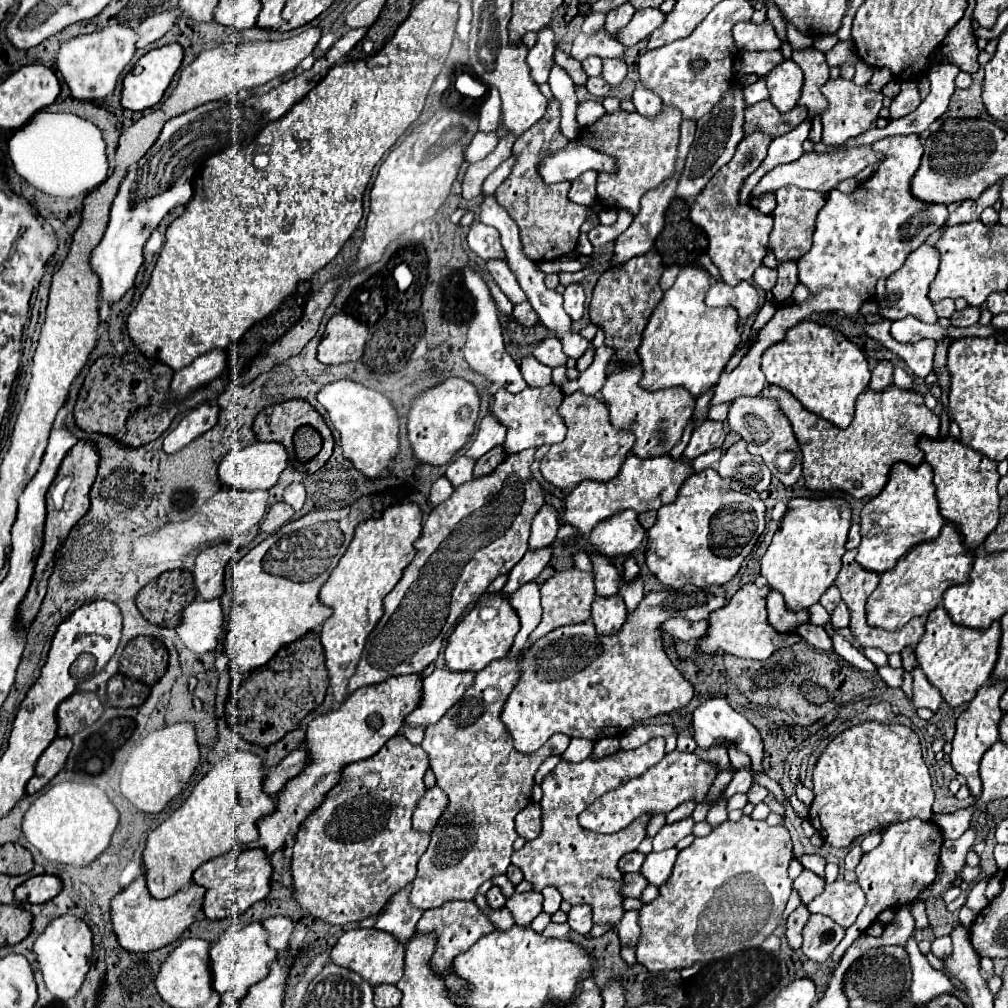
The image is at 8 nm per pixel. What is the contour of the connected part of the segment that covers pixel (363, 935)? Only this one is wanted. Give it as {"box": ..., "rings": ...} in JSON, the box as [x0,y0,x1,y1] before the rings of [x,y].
{"box":[330,927,404,987],"rings":[[[360,927],[360,929],[346,931],[338,939],[334,949],[330,951],[330,959],[334,965],[340,965],[340,967],[356,971],[358,975],[364,975],[364,979],[368,979],[368,983],[372,983],[372,987],[382,985],[382,983],[396,985],[402,979],[404,947],[396,941],[394,935],[388,935],[376,927],[370,927],[370,929]]]}

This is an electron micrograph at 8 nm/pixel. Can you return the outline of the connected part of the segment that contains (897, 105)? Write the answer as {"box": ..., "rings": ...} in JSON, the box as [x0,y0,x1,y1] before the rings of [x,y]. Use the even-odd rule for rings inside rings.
{"box":[890,81,922,119],"rings":[[[902,81],[902,91],[892,99],[890,105],[890,117],[898,119],[908,113],[912,113],[922,103],[918,83],[916,81]]]}

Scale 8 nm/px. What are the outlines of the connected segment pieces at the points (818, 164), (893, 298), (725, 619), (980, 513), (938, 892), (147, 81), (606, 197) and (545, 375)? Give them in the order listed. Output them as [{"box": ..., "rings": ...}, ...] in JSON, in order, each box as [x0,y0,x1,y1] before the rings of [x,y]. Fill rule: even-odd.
[{"box":[752,145,884,197],"rings":[[[862,145],[862,147],[840,147],[840,149],[834,149],[830,153],[806,153],[798,161],[792,161],[792,163],[786,163],[786,165],[778,165],[770,173],[766,173],[760,179],[760,183],[754,187],[752,195],[758,197],[758,195],[768,193],[768,191],[778,191],[780,187],[786,187],[786,185],[796,185],[800,189],[814,189],[814,191],[828,193],[840,181],[844,181],[848,177],[856,177],[868,165],[878,165],[882,161],[884,161],[884,155],[878,153],[878,151],[874,151],[870,145]]]},{"box":[876,243,938,323],"rings":[[[926,243],[920,245],[912,255],[908,255],[904,267],[888,277],[888,281],[886,281],[886,295],[884,297],[876,295],[878,315],[884,317],[884,319],[890,319],[890,321],[914,315],[920,321],[936,323],[938,317],[934,313],[932,301],[928,299],[928,285],[934,281],[936,271],[938,271],[938,251],[932,245],[926,245]]]},{"box":[696,583,800,659],"rings":[[[754,583],[742,585],[736,591],[736,595],[730,599],[728,605],[724,605],[722,609],[714,611],[708,617],[708,631],[696,643],[696,651],[704,653],[704,655],[722,651],[722,653],[730,653],[730,655],[742,657],[742,659],[768,659],[774,651],[798,643],[800,641],[798,635],[778,633],[768,623],[766,611],[764,611],[764,595],[766,593],[768,593],[768,585],[764,585],[764,587],[756,587]]]},{"box":[920,437,1000,549],"rings":[[[952,437],[946,439],[920,439],[920,449],[924,451],[924,461],[930,463],[934,471],[936,499],[940,505],[940,515],[954,523],[964,539],[968,549],[976,549],[986,541],[986,537],[996,529],[1000,519],[1000,497],[998,497],[998,481],[1000,475],[996,471],[996,461],[988,459],[966,447],[962,441]]]},{"box":[932,829,976,897],"rings":[[[968,829],[960,839],[944,841],[940,851],[940,863],[944,865],[944,871],[942,875],[938,875],[938,881],[934,883],[932,897],[942,897],[952,887],[952,881],[956,879],[958,871],[964,867],[966,853],[974,845],[974,837],[976,837],[976,829]]]},{"box":[120,43,182,111],"rings":[[[170,43],[170,45],[164,45],[160,49],[148,51],[144,57],[140,57],[134,63],[134,67],[130,69],[130,73],[124,77],[120,105],[124,109],[130,109],[130,111],[144,111],[144,109],[154,107],[162,99],[162,95],[164,95],[166,87],[170,85],[174,73],[178,71],[180,63],[182,63],[182,47],[180,45]]]},{"box":[580,105,682,215],"rings":[[[664,105],[654,117],[642,117],[636,111],[614,111],[604,113],[596,123],[580,131],[584,143],[592,149],[614,157],[614,173],[598,171],[596,199],[604,209],[626,209],[632,215],[640,211],[640,199],[646,191],[656,189],[660,183],[676,173],[676,157],[680,143],[680,123],[682,115],[672,105]]]},{"box":[520,355,552,387],"rings":[[[528,355],[520,361],[520,371],[526,377],[530,387],[544,387],[544,385],[552,383],[552,375],[550,375],[552,369],[546,365],[540,365],[532,355]]]}]

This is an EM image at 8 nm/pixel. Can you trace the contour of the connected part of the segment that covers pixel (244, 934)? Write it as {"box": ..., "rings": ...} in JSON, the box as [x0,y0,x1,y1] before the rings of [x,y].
{"box":[210,923,278,999],"rings":[[[250,923],[246,927],[232,925],[216,943],[210,947],[210,969],[212,969],[212,987],[224,995],[228,991],[234,991],[236,999],[242,999],[248,989],[264,979],[268,975],[268,963],[278,957],[276,951],[272,951],[266,943],[264,929],[260,923]]]}

